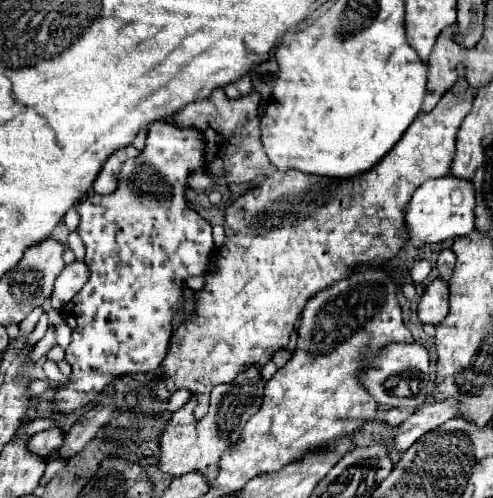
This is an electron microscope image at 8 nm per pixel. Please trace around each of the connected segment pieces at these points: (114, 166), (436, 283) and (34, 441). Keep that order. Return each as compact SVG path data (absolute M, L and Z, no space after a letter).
M113 154L113 156L105 162L105 166L103 166L103 170L99 172L97 180L93 182L93 190L95 190L97 194L111 194L111 192L117 188L119 172L121 172L121 162L119 162L119 158Z
M441 278L431 280L417 304L417 316L423 324L437 326L449 310L449 290Z
M51 428L31 436L27 448L31 448L31 452L37 456L47 456L51 450L55 450L55 446L59 446L61 440L63 440L63 432L59 428Z

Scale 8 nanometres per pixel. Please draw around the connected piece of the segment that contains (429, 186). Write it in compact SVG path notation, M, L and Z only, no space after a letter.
M453 176L423 182L415 190L413 198L405 208L405 230L409 236L409 244L421 248L425 244L435 244L447 238L471 234L475 220L473 208L475 208L475 198L473 198L473 186L469 182L463 182Z

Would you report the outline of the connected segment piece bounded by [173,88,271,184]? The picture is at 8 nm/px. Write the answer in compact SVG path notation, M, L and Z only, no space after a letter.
M219 88L211 94L207 100L193 102L179 110L173 118L173 126L177 128L195 128L203 134L205 142L205 172L217 180L225 178L233 184L251 182L259 176L265 176L271 170L271 164L267 162L267 154L259 142L259 102L261 96L253 90L251 94L231 100L225 96L225 92Z

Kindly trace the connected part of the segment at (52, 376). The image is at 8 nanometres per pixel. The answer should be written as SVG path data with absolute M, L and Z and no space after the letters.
M45 360L45 364L43 364L43 372L45 372L45 376L47 376L49 382L65 384L68 381L68 379L59 372L59 368L57 368L57 364L53 362L53 360Z

